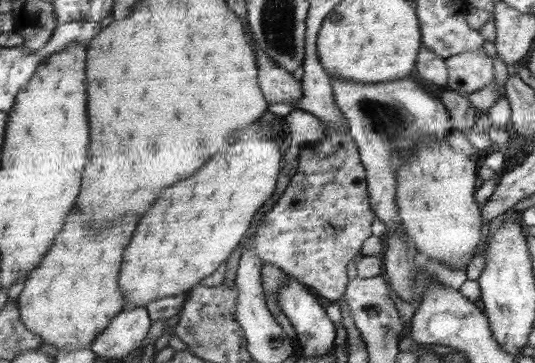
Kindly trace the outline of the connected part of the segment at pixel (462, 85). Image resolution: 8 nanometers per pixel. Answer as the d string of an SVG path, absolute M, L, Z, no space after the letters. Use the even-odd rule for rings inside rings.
M481 48L445 59L447 87L467 96L470 92L487 86L494 79L491 60Z

